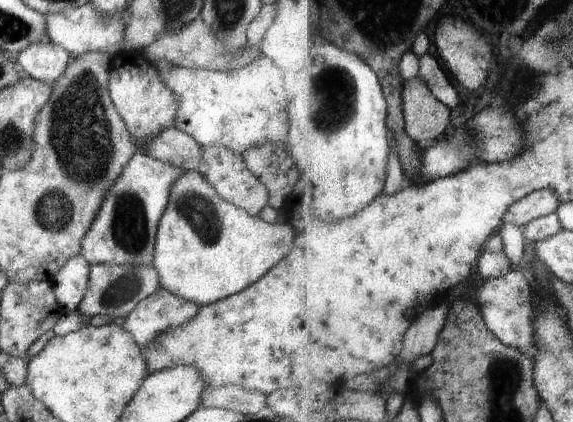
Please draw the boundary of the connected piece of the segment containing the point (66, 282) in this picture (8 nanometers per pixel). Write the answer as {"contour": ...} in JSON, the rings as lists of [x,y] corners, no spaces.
{"contour":[[[81,256],[73,257],[52,282],[55,298],[63,312],[77,310],[84,297],[91,268]]]}

